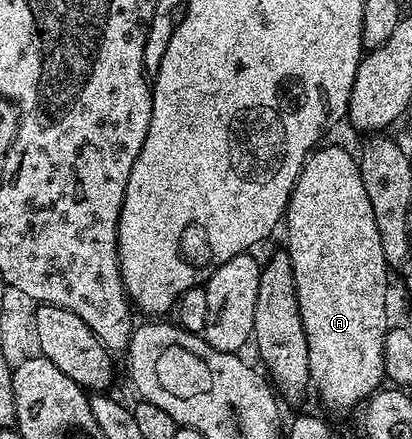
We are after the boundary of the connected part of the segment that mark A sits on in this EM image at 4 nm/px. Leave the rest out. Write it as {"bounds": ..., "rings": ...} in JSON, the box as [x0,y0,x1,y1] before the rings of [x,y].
{"bounds":[286,144,390,408],"rings":[[[332,144],[329,148],[320,146],[309,155],[304,162],[304,168],[300,171],[299,178],[292,191],[292,196],[288,200],[288,210],[286,213],[286,225],[288,224],[288,245],[286,251],[290,262],[294,266],[294,282],[296,283],[296,293],[298,294],[298,310],[302,314],[302,326],[306,330],[306,346],[310,354],[310,374],[311,383],[320,391],[320,400],[328,408],[356,408],[373,396],[376,391],[385,383],[384,375],[384,343],[386,334],[390,327],[388,321],[388,276],[390,269],[386,258],[382,254],[382,238],[378,238],[378,225],[374,223],[374,210],[370,206],[370,198],[366,198],[366,186],[362,186],[362,174],[355,155],[352,156],[344,148]]]}

